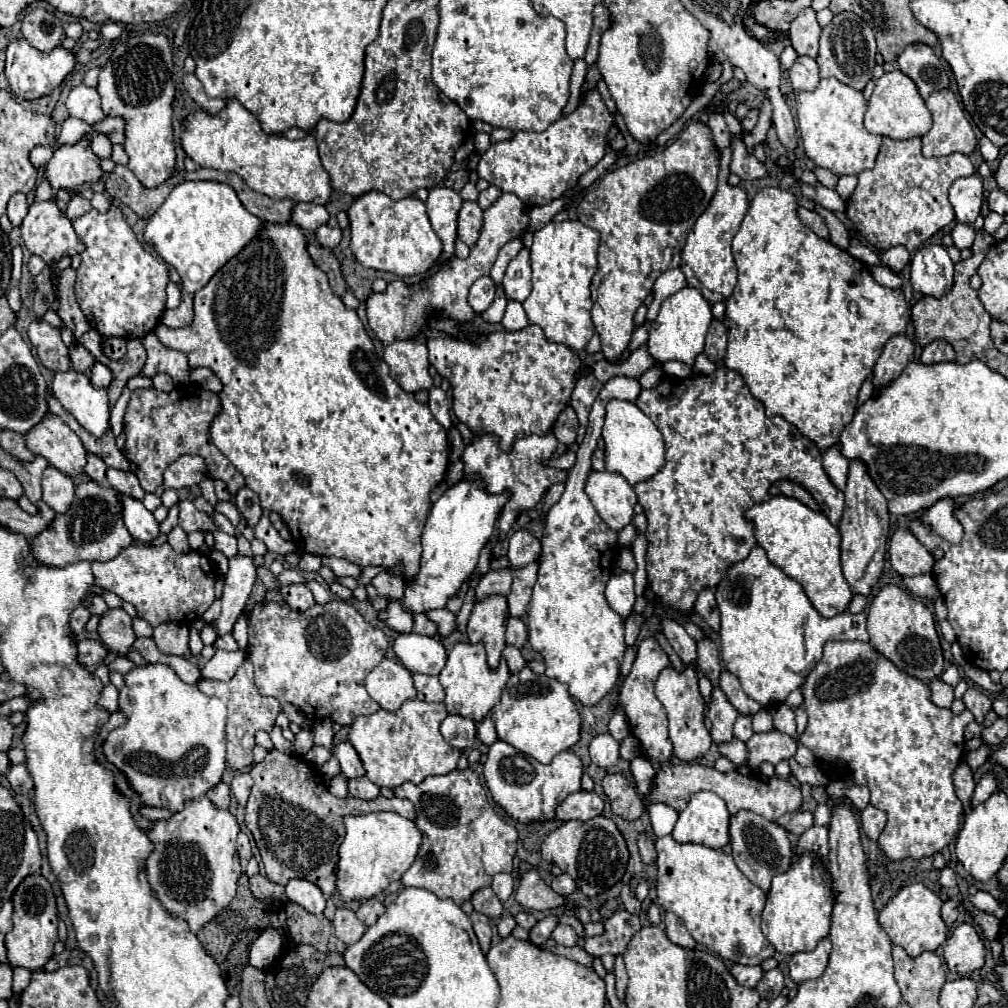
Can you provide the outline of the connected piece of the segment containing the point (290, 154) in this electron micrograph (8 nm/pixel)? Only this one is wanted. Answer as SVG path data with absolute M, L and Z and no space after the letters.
M237 99L227 101L227 107L213 117L201 109L191 113L181 129L181 143L187 157L201 167L235 171L253 191L277 201L293 199L325 205L331 199L331 177L321 165L313 131L307 131L307 135L297 141L267 135L257 117L249 113Z

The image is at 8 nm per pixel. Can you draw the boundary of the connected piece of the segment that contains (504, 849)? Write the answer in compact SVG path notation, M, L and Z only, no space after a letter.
M455 769L449 775L425 777L419 785L407 781L395 787L393 793L415 805L415 825L423 833L419 853L401 877L405 887L423 887L439 899L453 899L457 905L463 905L475 891L489 887L497 873L513 871L517 829L497 815L475 771Z

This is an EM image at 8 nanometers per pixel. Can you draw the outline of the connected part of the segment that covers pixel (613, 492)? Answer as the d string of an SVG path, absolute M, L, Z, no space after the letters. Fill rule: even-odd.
M591 471L585 483L585 493L601 519L605 519L605 523L615 531L621 531L631 523L637 495L633 485L629 485L621 473Z

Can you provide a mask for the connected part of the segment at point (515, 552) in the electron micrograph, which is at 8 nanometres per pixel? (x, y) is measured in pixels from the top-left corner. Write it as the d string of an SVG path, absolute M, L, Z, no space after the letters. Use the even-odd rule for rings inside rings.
M519 529L511 541L509 541L509 563L513 569L521 569L533 561L539 559L539 553L541 553L541 545L539 541L525 529Z

